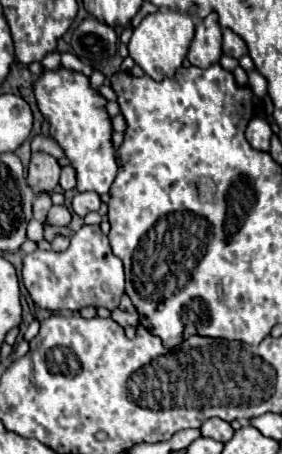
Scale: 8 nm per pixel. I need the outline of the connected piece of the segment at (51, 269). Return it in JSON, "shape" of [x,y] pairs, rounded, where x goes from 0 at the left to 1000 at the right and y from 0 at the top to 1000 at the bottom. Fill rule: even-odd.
{"shape":[[[291,498],[248,533],[234,555],[128,551],[85,564],[78,612],[106,656],[163,683],[255,683],[277,687],[298,674],[369,674],[404,683],[440,648],[440,590],[433,573],[390,551],[383,520],[355,498]]]}

